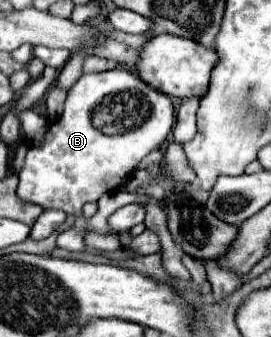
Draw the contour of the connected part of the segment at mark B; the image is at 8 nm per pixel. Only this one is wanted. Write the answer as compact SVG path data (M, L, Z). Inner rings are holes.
M129 69L81 75L69 89L61 117L49 125L41 145L27 151L17 195L25 203L75 215L75 225L85 225L83 205L123 187L141 159L165 141L171 125L169 95L153 89Z

